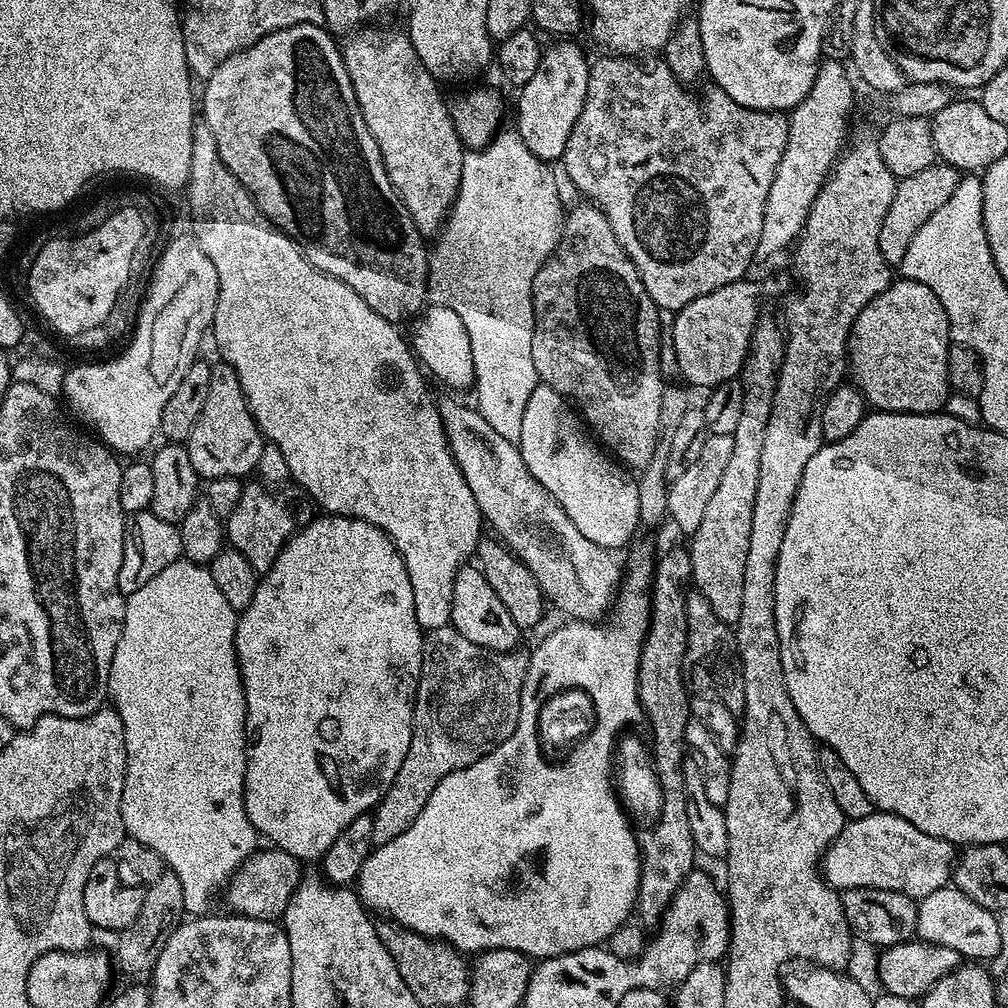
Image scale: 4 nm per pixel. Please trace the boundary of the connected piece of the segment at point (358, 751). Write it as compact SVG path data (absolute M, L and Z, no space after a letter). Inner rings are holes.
M320 514L317 520L312 520L308 525L301 527L292 533L290 539L284 544L284 549L278 554L274 566L270 566L268 572L259 577L254 598L250 606L246 606L239 613L236 622L236 658L240 662L240 677L244 683L244 697L246 698L246 722L244 723L244 735L246 737L246 751L248 760L246 761L246 774L244 775L244 805L246 814L250 822L255 826L257 833L264 836L275 847L281 848L283 852L289 852L291 856L296 857L301 862L307 860L319 861L330 850L330 846L354 822L354 818L371 813L376 805L380 803L381 798L386 794L388 785L391 784L394 774L398 774L398 766L402 766L402 758L406 758L406 750L410 750L410 738L412 737L412 707L416 705L416 687L420 681L420 671L422 670L422 654L424 653L425 633L420 627L418 618L414 614L414 590L410 586L410 574L406 570L406 562L400 557L399 550L396 549L396 542L385 534L378 526L374 526L365 520L359 520L353 516L334 516L331 514Z

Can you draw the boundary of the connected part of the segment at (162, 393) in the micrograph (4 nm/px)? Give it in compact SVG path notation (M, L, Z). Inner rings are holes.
M169 239L151 269L146 292L147 288L148 297L140 308L136 333L133 334L128 349L117 360L108 360L105 364L80 364L77 368L69 367L64 374L63 399L72 403L73 410L89 424L87 427L117 454L140 454L158 436L162 410L166 410L166 402L170 402L170 394L174 394L174 389L178 387L178 382L182 382L186 370L197 363L196 351L212 327L218 302L218 270L214 270L214 262L210 262L210 258L206 258L206 254L202 254L202 250L191 239Z

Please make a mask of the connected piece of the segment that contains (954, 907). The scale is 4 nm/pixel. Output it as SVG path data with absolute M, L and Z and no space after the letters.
M955 886L934 890L934 894L919 901L916 910L916 936L924 943L949 943L948 924L956 924L956 940L951 941L951 946L960 952L961 957L972 962L995 961L996 955L1000 952L997 913L978 906L978 902L966 898L966 894L962 894L962 890L958 890Z

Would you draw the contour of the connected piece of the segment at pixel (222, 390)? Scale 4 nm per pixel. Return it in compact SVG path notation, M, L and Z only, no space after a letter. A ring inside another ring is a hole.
M217 363L210 374L202 414L198 414L198 422L194 422L194 430L186 441L196 475L209 481L220 476L244 478L247 472L255 473L264 443L266 441L261 430L248 409L248 400L244 397L238 374L230 365Z

